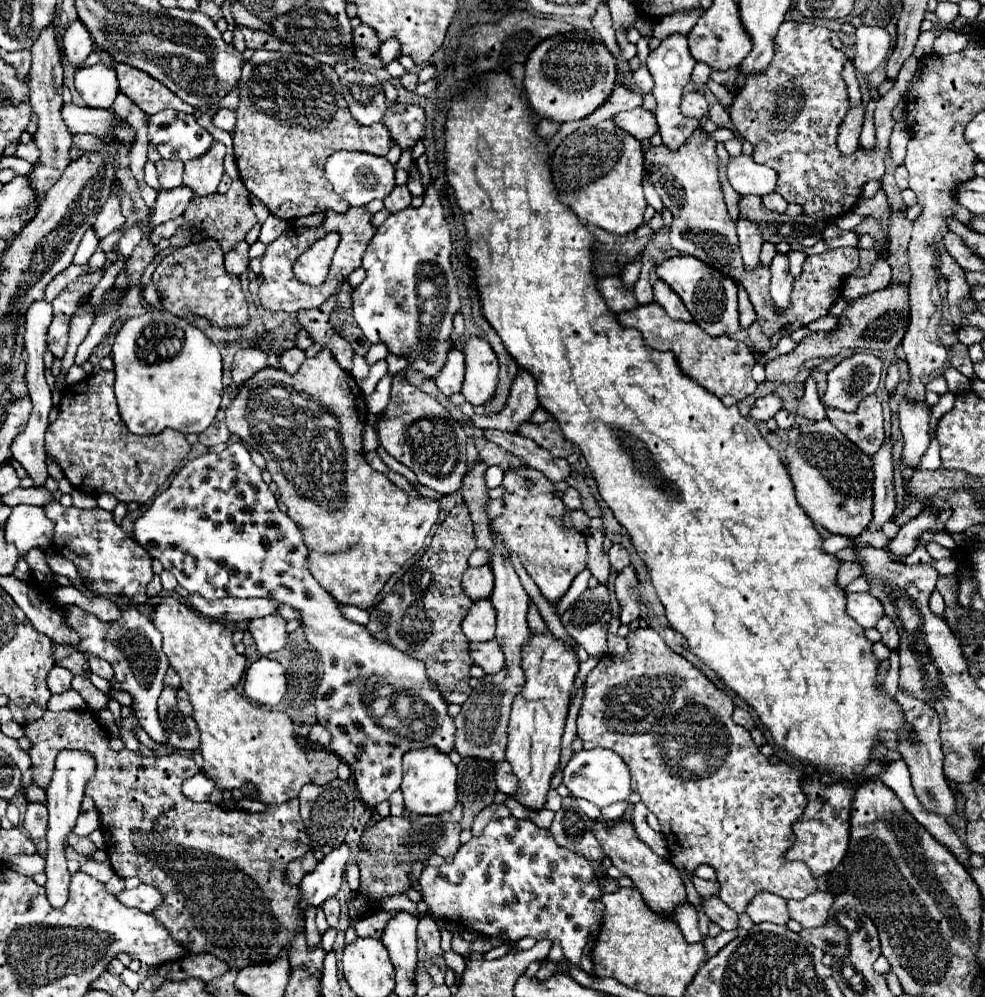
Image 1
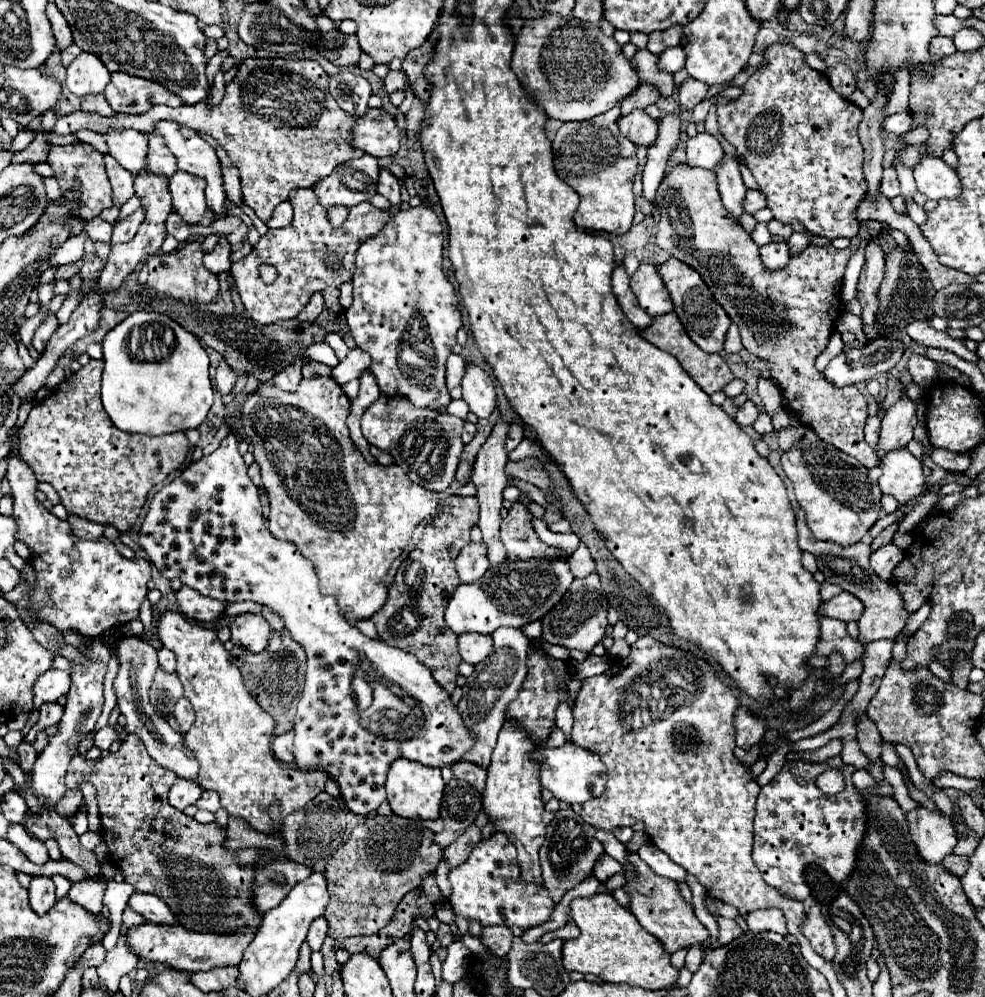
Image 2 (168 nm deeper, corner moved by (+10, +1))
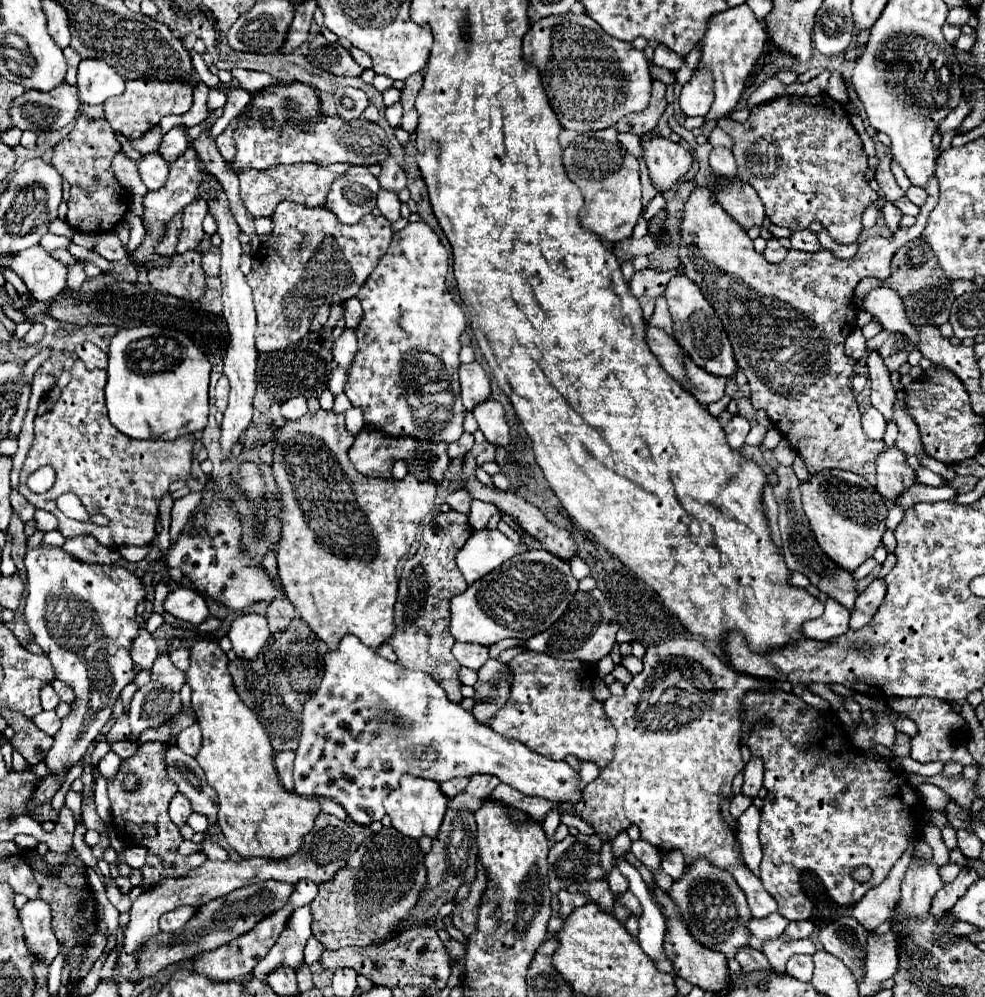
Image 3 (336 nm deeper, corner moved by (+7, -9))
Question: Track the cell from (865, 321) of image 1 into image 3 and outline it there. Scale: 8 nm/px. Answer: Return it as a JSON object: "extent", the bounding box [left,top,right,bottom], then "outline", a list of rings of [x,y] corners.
{"extent":[879,238,955,326],"outline":[[[923,238],[911,240],[901,250],[897,250],[897,254],[891,260],[891,270],[893,270],[891,278],[885,282],[879,282],[879,286],[883,284],[883,286],[889,286],[895,292],[899,292],[911,324],[915,324],[915,326],[923,326],[923,324],[941,326],[943,322],[949,320],[947,306],[951,310],[951,304],[955,302],[955,294],[951,292],[951,280],[947,280],[945,272],[941,270],[939,262],[937,262],[937,256],[933,254],[931,246]]]}

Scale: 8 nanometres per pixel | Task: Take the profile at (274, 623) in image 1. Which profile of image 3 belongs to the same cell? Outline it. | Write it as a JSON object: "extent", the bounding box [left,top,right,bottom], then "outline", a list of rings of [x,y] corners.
{"extent":[227,612,271,660],"outline":[[[249,612],[249,614],[241,614],[233,620],[227,636],[233,644],[233,652],[239,658],[253,660],[253,658],[257,658],[257,654],[261,652],[261,648],[269,640],[271,630],[267,626],[265,616]]]}

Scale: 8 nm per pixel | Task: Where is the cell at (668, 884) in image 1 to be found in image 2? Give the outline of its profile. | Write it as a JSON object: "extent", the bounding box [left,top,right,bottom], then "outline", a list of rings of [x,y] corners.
{"extent":[624,852,710,954],"outline":[[[628,852],[628,860],[634,870],[624,870],[624,876],[626,876],[624,888],[630,896],[630,910],[638,918],[638,922],[644,926],[644,930],[650,932],[652,936],[656,936],[664,944],[666,952],[670,952],[670,954],[682,946],[692,946],[696,942],[706,946],[708,944],[706,940],[710,934],[700,924],[700,920],[694,916],[692,906],[682,900],[680,890],[678,890],[678,882],[654,874],[648,868],[648,864],[640,860],[638,852]]]}

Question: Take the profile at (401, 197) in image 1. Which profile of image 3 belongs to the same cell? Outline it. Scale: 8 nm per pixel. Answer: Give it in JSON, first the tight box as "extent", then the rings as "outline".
{"extent":[379,156,407,192],"outline":[[[393,156],[385,158],[385,162],[381,162],[379,184],[381,184],[381,188],[393,190],[393,192],[401,192],[405,188],[405,184],[407,184],[405,172],[401,170],[401,166],[397,164],[397,160]]]}

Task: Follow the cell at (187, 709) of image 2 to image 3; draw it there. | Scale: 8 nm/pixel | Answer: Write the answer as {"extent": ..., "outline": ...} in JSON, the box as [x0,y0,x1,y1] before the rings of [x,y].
{"extent":[177,724,201,756],"outline":[[[191,724],[185,732],[179,734],[177,746],[185,754],[189,754],[189,756],[197,756],[197,750],[201,750],[201,730],[199,730],[199,724]]]}

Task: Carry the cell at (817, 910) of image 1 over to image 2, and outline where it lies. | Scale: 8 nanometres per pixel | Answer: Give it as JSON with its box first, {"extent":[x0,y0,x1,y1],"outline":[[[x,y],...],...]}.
{"extent":[802,904,836,960],"outline":[[[814,904],[810,910],[806,910],[806,916],[802,920],[802,934],[810,940],[812,948],[822,954],[824,958],[832,960],[836,954],[834,938],[830,928],[824,922],[824,916],[820,914],[820,904]]]}

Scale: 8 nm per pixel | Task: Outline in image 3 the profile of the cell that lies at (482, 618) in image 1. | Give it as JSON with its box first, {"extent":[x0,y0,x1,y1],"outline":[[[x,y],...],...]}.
{"extent":[449,550,577,646],"outline":[[[529,550],[517,554],[499,570],[501,572],[491,572],[485,576],[499,578],[499,586],[475,582],[463,594],[451,598],[449,628],[457,642],[477,642],[491,646],[505,638],[527,640],[533,634],[547,630],[567,610],[573,594],[577,592],[577,580],[571,574],[569,564],[545,550]]]}

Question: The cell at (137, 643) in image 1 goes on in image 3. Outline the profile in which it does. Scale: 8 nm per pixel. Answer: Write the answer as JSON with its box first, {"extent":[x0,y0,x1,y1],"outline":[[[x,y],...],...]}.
{"extent":[167,746,217,832],"outline":[[[169,746],[167,750],[167,772],[179,786],[179,792],[183,792],[193,806],[193,812],[207,816],[207,832],[213,832],[213,826],[217,826],[217,794],[207,784],[205,774],[199,766],[199,762],[191,756],[187,756],[177,746]]]}

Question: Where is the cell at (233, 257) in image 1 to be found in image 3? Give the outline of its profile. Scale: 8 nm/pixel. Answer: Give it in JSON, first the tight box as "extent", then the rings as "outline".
{"extent":[201,246,221,276],"outline":[[[211,246],[211,248],[209,248],[207,252],[203,252],[201,256],[203,256],[203,258],[201,258],[201,266],[203,266],[205,274],[207,274],[207,276],[219,276],[219,260],[221,260],[219,248]]]}

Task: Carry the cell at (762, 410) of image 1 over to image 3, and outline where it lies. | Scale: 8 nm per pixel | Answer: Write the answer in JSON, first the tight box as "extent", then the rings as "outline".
{"extent":[723,416,751,450],"outline":[[[733,416],[733,418],[729,420],[729,424],[723,426],[725,436],[727,436],[727,444],[729,444],[731,448],[739,450],[739,448],[743,446],[743,442],[745,442],[745,436],[747,436],[749,428],[751,428],[751,424],[749,424],[743,416]]]}

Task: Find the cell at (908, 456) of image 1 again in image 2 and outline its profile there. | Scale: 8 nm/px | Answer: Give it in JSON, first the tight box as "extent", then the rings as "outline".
{"extent":[878,448,924,504],"outline":[[[908,448],[890,450],[882,458],[882,476],[878,480],[880,490],[892,494],[900,504],[924,494],[924,472],[920,460]]]}

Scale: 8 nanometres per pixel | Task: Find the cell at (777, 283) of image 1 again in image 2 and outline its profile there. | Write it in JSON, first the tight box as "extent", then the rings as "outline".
{"extent":[760,242,790,270],"outline":[[[770,242],[770,244],[766,244],[766,246],[760,248],[760,258],[762,258],[762,264],[764,264],[768,270],[782,268],[782,266],[786,266],[788,260],[790,260],[788,244],[786,244],[786,242]]]}

